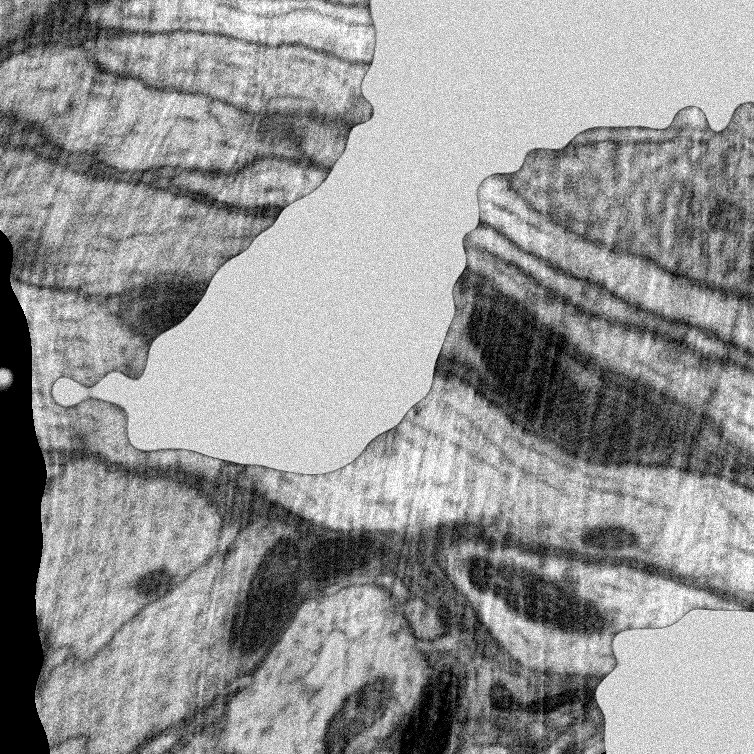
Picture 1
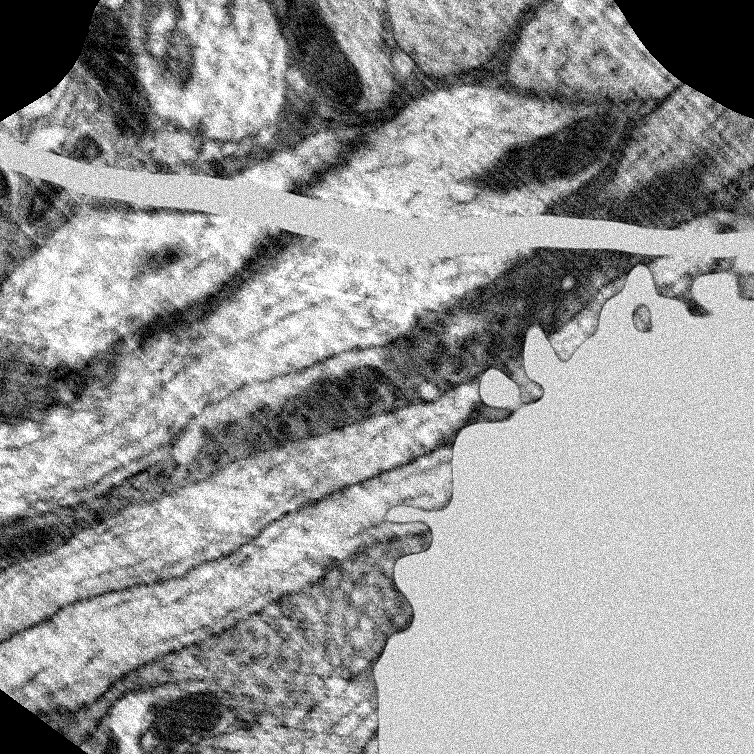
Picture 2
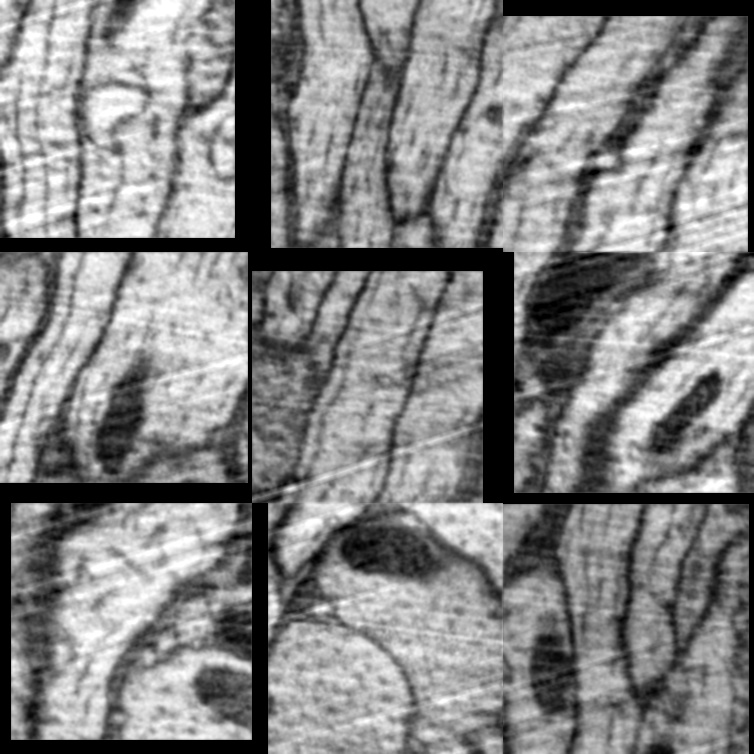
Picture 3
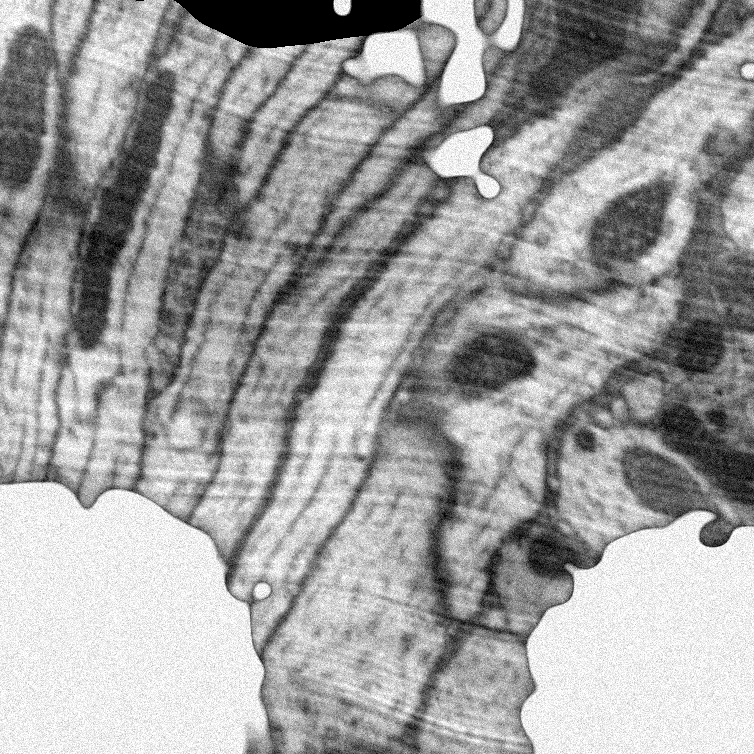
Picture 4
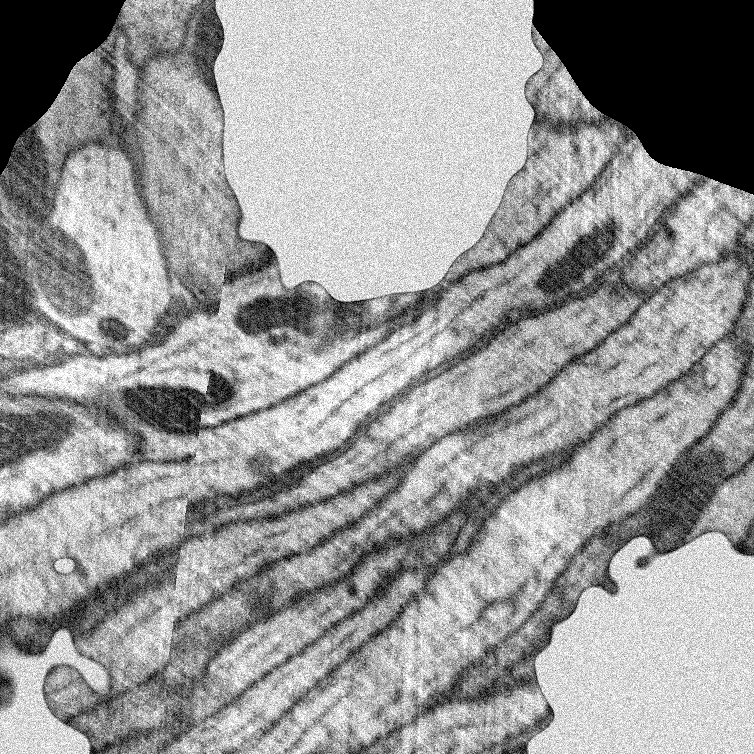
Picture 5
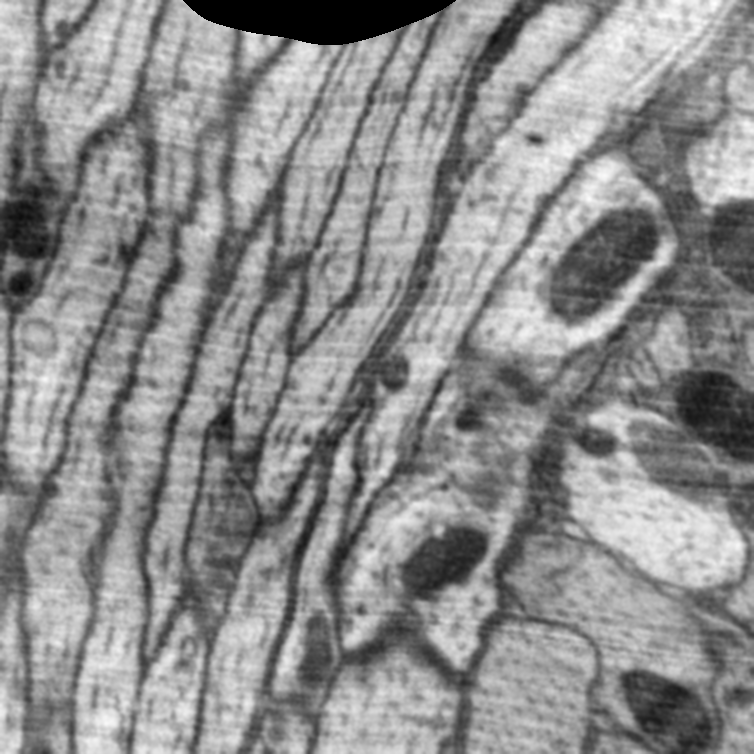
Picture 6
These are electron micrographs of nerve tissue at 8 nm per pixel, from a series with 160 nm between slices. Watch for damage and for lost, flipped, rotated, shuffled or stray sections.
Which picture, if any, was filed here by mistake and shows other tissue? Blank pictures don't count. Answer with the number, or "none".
none

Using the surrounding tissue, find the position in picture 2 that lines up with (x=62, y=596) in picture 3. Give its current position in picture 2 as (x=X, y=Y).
(x=243, y=296)

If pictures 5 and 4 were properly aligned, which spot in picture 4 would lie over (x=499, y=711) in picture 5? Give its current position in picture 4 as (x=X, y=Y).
(x=37, y=261)

